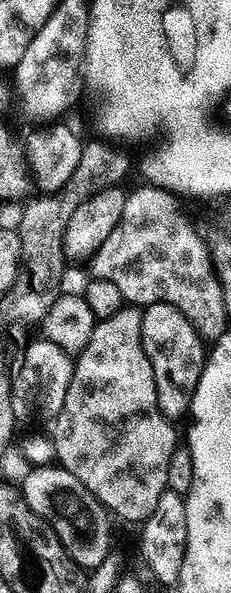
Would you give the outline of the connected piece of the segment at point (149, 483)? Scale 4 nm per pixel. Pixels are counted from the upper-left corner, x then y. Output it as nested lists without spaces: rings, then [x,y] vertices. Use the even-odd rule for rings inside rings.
[[[124,305],[111,317],[96,322],[89,345],[74,356],[75,372],[69,381],[69,393],[65,393],[65,405],[61,405],[61,413],[49,431],[58,466],[73,473],[112,516],[120,515],[135,525],[153,513],[161,493],[168,490],[169,457],[173,457],[177,446],[176,424],[165,418],[157,405],[153,365],[149,365],[149,357],[145,357],[141,337],[142,320],[143,312],[138,306]]]

